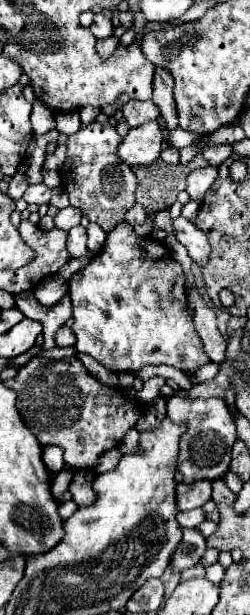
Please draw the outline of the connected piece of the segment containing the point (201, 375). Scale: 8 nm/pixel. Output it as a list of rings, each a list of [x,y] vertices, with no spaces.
[[[213,362],[204,365],[195,372],[194,376],[190,379],[190,382],[193,385],[197,385],[213,379],[221,369],[221,366],[222,364]]]

